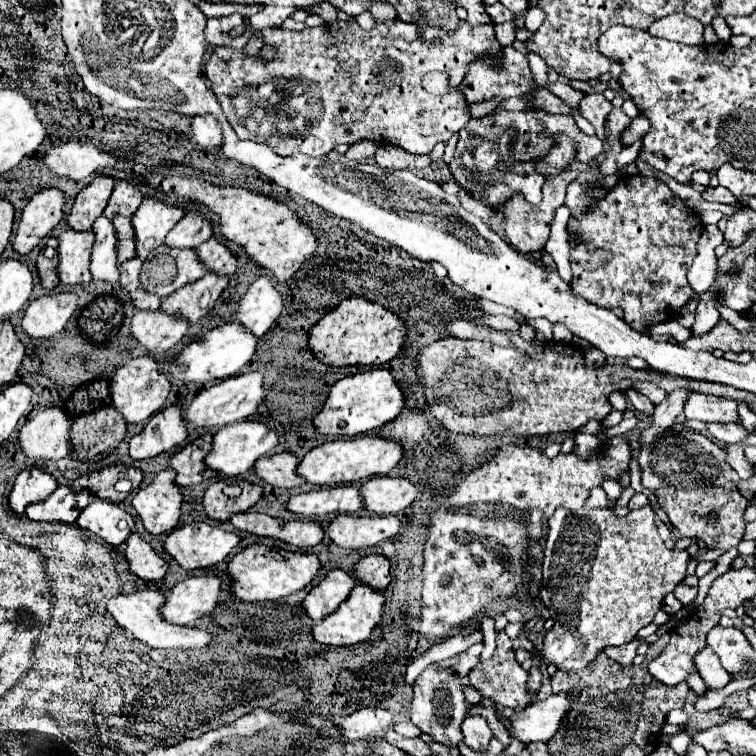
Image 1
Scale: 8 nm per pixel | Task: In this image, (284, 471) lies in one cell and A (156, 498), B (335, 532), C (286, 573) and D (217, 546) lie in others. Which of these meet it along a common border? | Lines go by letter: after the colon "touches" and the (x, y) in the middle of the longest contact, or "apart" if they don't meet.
A: apart
B: apart
C: apart
D: apart

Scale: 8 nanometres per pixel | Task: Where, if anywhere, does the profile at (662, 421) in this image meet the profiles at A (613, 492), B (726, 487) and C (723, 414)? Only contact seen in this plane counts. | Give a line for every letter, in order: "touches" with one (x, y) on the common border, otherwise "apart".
A: apart
B: touches (655, 436)
C: touches (684, 401)

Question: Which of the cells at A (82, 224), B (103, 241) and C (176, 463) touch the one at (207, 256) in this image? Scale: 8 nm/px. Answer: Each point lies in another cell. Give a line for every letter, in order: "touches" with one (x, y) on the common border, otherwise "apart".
A: apart
B: apart
C: apart

